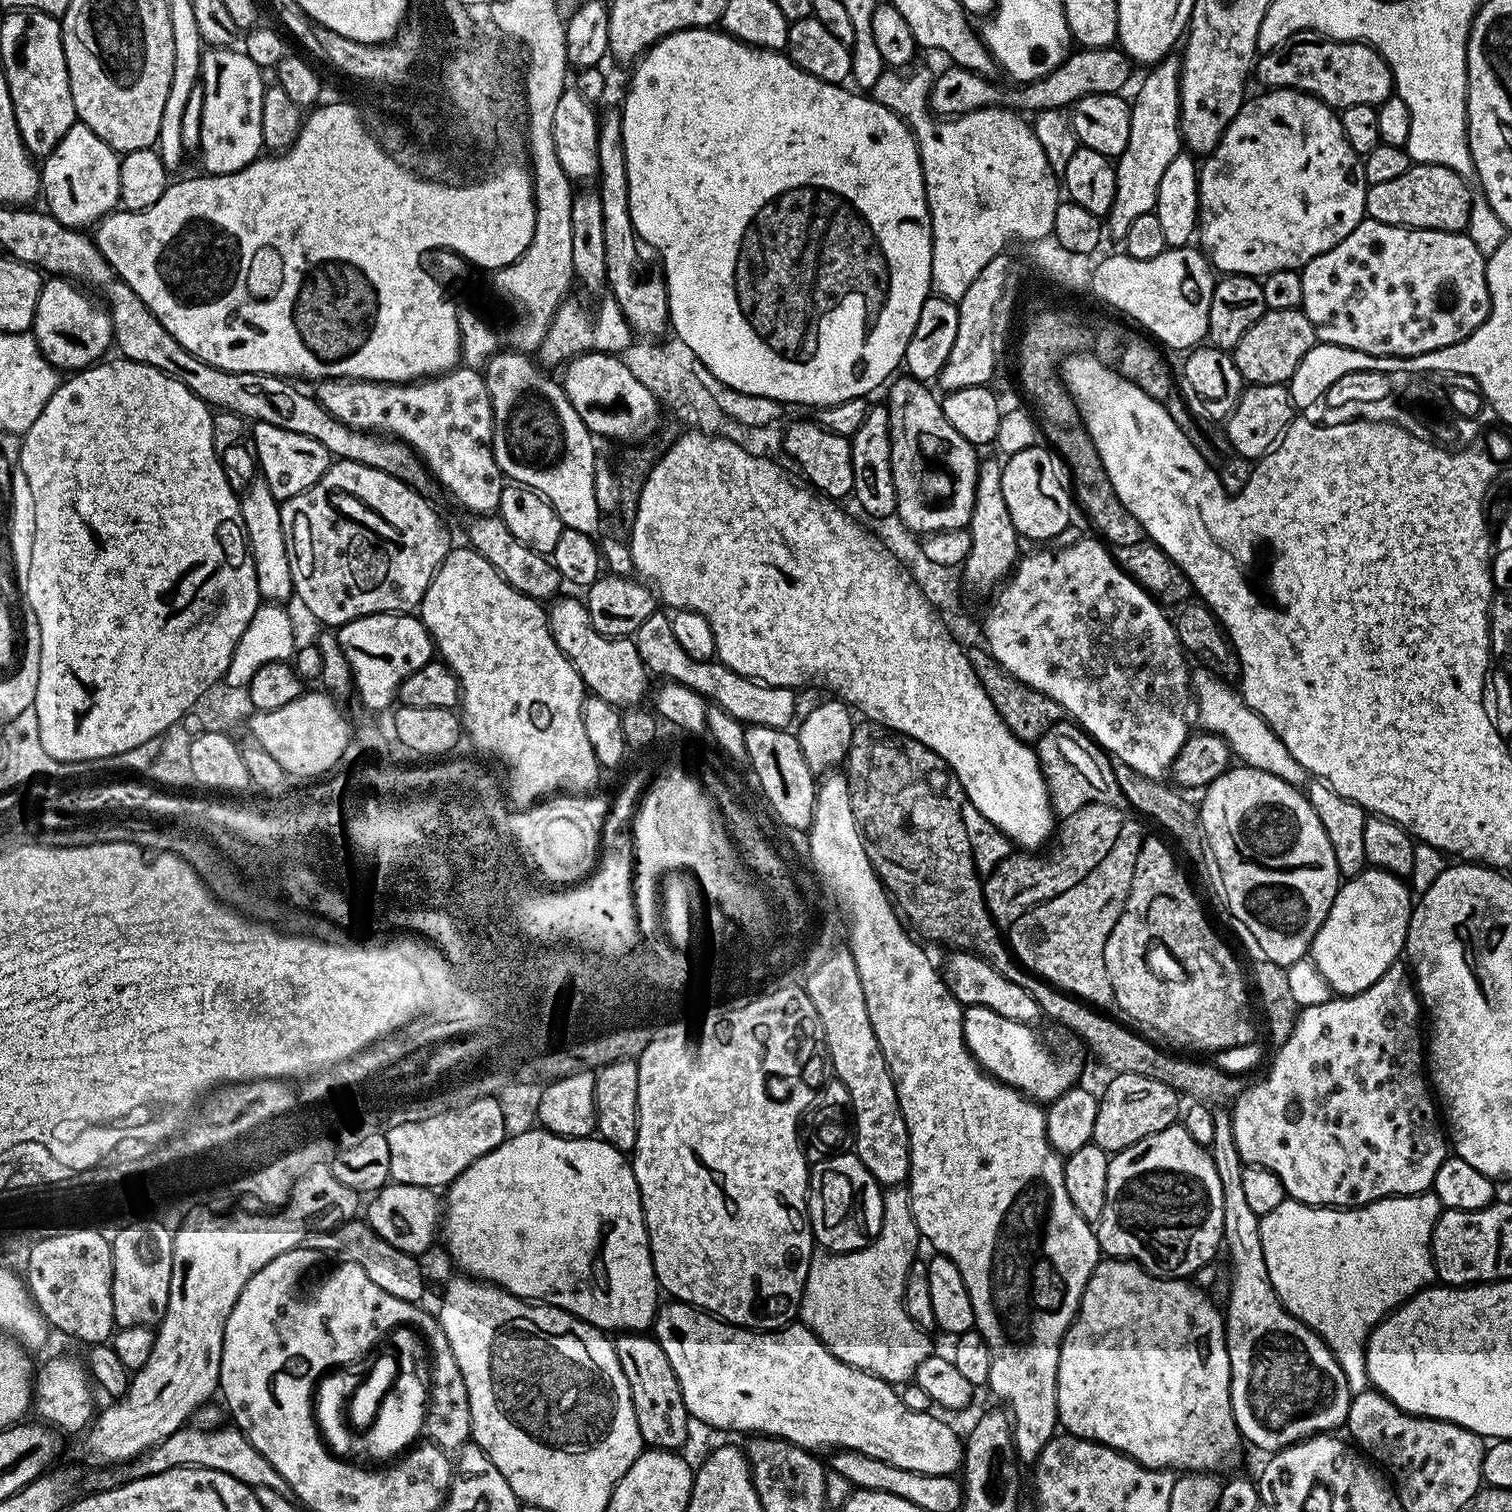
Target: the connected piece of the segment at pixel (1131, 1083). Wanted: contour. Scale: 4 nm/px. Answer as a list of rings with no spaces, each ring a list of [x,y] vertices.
[[[1117,1072],[1111,1079],[1104,1093],[1099,1093],[1098,1118],[1094,1118],[1092,1143],[1102,1151],[1115,1154],[1126,1150],[1134,1142],[1142,1142],[1142,1138],[1158,1134],[1158,1130],[1166,1130],[1181,1119],[1181,1097],[1170,1086],[1154,1078],[1142,1078],[1142,1074]]]

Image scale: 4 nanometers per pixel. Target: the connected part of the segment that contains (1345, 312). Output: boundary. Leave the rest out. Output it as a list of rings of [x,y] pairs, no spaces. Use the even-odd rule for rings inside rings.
[[[1365,218],[1338,246],[1304,265],[1300,277],[1302,310],[1314,326],[1317,341],[1371,356],[1405,357],[1437,352],[1478,330],[1492,309],[1486,258],[1464,232],[1406,228]]]

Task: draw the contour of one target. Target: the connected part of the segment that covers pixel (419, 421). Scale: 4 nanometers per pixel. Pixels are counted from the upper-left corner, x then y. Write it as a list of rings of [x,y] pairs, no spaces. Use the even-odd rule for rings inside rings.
[[[457,366],[435,378],[406,384],[382,384],[374,380],[322,380],[315,388],[314,395],[321,406],[346,427],[395,437],[409,444],[432,473],[435,483],[439,487],[441,484],[466,511],[486,516],[499,509],[506,477],[492,453],[492,395],[477,369]]]

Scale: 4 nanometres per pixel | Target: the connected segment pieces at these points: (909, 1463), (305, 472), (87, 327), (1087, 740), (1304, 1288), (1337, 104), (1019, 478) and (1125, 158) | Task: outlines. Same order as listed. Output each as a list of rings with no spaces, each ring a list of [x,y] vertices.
[[[668,1302],[665,1308],[663,1305],[656,1313],[654,1335],[662,1346],[662,1350],[666,1350],[666,1358],[670,1358],[670,1366],[674,1366],[674,1374],[678,1378],[678,1386],[682,1390],[682,1398],[686,1402],[686,1410],[693,1421],[705,1420],[712,1428],[733,1428],[736,1432],[748,1432],[747,1434],[778,1436],[782,1440],[797,1444],[799,1448],[809,1450],[820,1450],[816,1448],[824,1447],[828,1448],[827,1450],[861,1452],[870,1458],[890,1462],[902,1470],[914,1470],[927,1476],[950,1476],[961,1471],[964,1462],[964,1445],[961,1437],[956,1437],[955,1430],[946,1421],[939,1420],[932,1412],[909,1410],[902,1402],[899,1391],[889,1381],[882,1379],[881,1376],[863,1372],[860,1368],[855,1368],[838,1358],[834,1358],[834,1354],[830,1354],[828,1347],[810,1329],[805,1328],[803,1323],[793,1322],[779,1330],[761,1332],[738,1328],[726,1320],[719,1319],[707,1312],[701,1312],[700,1309],[694,1308],[690,1304]]]
[[[259,422],[253,423],[252,428],[252,440],[250,436],[250,444],[254,449],[254,455],[256,457],[256,463],[258,465],[259,475],[263,478],[265,482],[268,483],[268,489],[274,494],[274,498],[281,502],[294,498],[298,494],[302,494],[310,486],[314,486],[322,478],[322,474],[326,474],[330,463],[330,453],[326,450],[326,446],[322,446],[322,442],[314,442],[314,438],[306,438],[306,434],[294,434],[294,430],[282,430],[282,426],[270,426],[269,424],[261,424]]]
[[[48,278],[43,281],[38,294],[38,306],[30,329],[36,337],[40,352],[57,370],[83,370],[92,367],[101,359],[107,348],[113,347],[112,320],[103,307],[92,308],[92,304],[71,280]]]
[[[1059,722],[1050,725],[1035,741],[1034,751],[1040,757],[1040,768],[1044,771],[1051,797],[1066,796],[1072,800],[1072,808],[1076,811],[1087,806],[1084,800],[1098,803],[1109,799],[1116,784],[1113,761],[1079,724]]]
[[[1431,1191],[1419,1192],[1416,1196],[1387,1196],[1381,1200],[1375,1200],[1369,1204],[1361,1204],[1359,1208],[1333,1208],[1331,1206],[1317,1206],[1315,1204],[1303,1204],[1291,1198],[1285,1198],[1270,1214],[1261,1216],[1260,1233],[1262,1234],[1262,1254],[1266,1254],[1266,1270],[1270,1270],[1270,1282],[1283,1302],[1284,1308],[1294,1314],[1307,1327],[1312,1328],[1323,1338],[1326,1346],[1334,1354],[1338,1366],[1342,1366],[1342,1374],[1346,1374],[1346,1382],[1351,1392],[1358,1393],[1369,1387],[1366,1374],[1366,1358],[1364,1350],[1368,1347],[1368,1334],[1384,1319],[1388,1313],[1414,1294],[1418,1294],[1429,1287],[1436,1280],[1436,1267],[1432,1265],[1432,1231],[1436,1225],[1436,1219],[1440,1216],[1442,1205],[1437,1196]]]
[[[1295,32],[1281,48],[1263,53],[1255,61],[1254,76],[1268,90],[1293,88],[1317,96],[1333,110],[1389,100],[1394,94],[1392,68],[1369,44],[1330,40],[1318,32]]]
[[[1040,447],[1020,448],[1005,459],[1009,459],[1008,461],[1003,461],[1000,470],[1002,498],[1006,498],[1006,510],[1010,510],[1010,518],[1025,541],[1052,542],[1062,530],[1066,530],[1068,525],[1073,523],[1074,496],[1070,491],[1070,477],[1067,471],[1047,447]]]
[[[1169,54],[1159,64],[1147,69],[1148,77],[1140,84],[1136,104],[1131,105],[1130,138],[1126,150],[1115,161],[1116,193],[1112,209],[1106,217],[1106,232],[1123,242],[1134,221],[1147,212],[1153,211],[1158,198],[1158,182],[1166,166],[1181,155],[1182,137],[1180,135],[1180,67],[1179,55]]]

